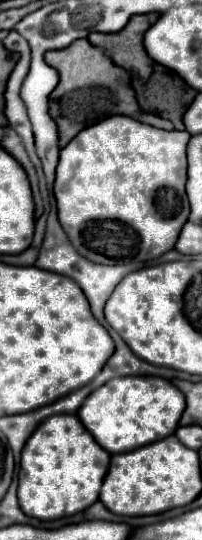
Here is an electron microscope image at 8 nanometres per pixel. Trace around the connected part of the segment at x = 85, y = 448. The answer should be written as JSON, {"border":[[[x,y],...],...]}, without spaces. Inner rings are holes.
{"border":[[[54,415],[42,421],[22,451],[18,501],[26,515],[36,519],[60,519],[84,511],[98,501],[110,453],[102,449],[80,423],[78,415]]]}

